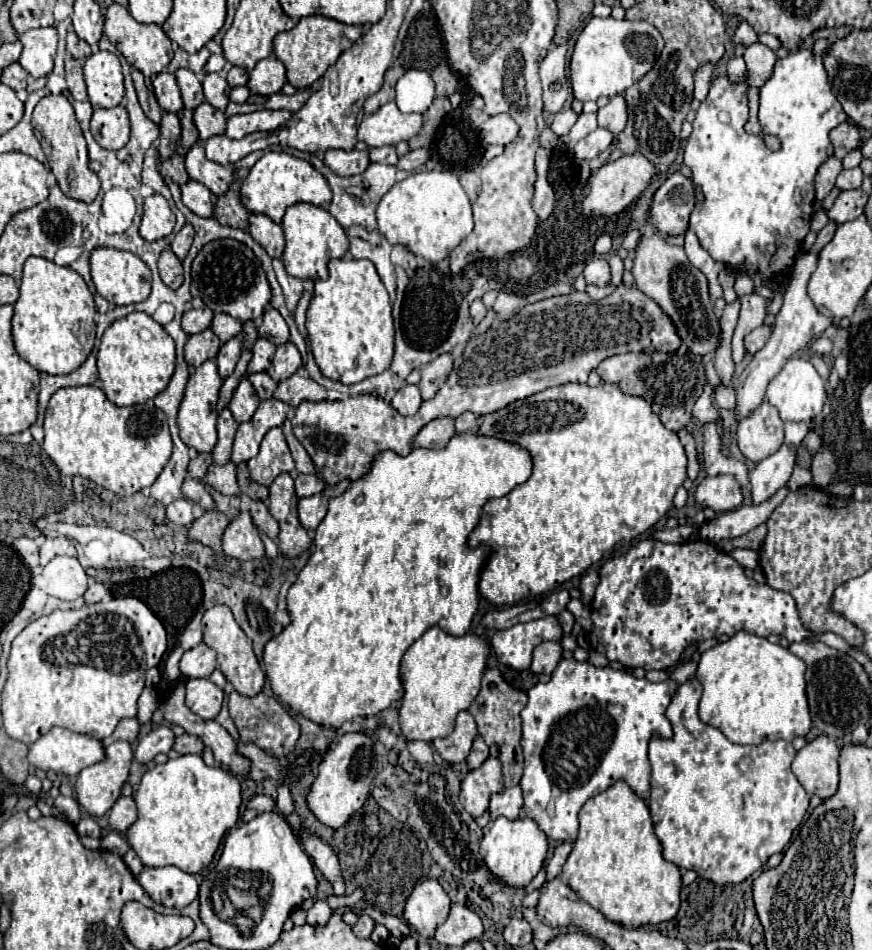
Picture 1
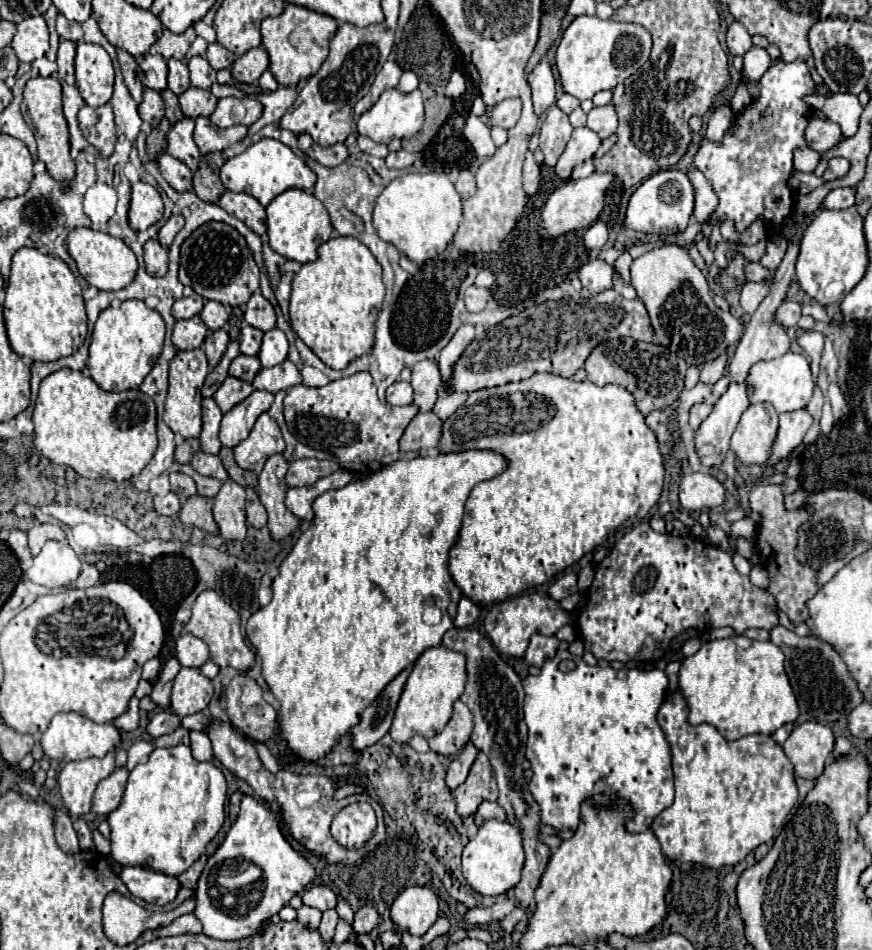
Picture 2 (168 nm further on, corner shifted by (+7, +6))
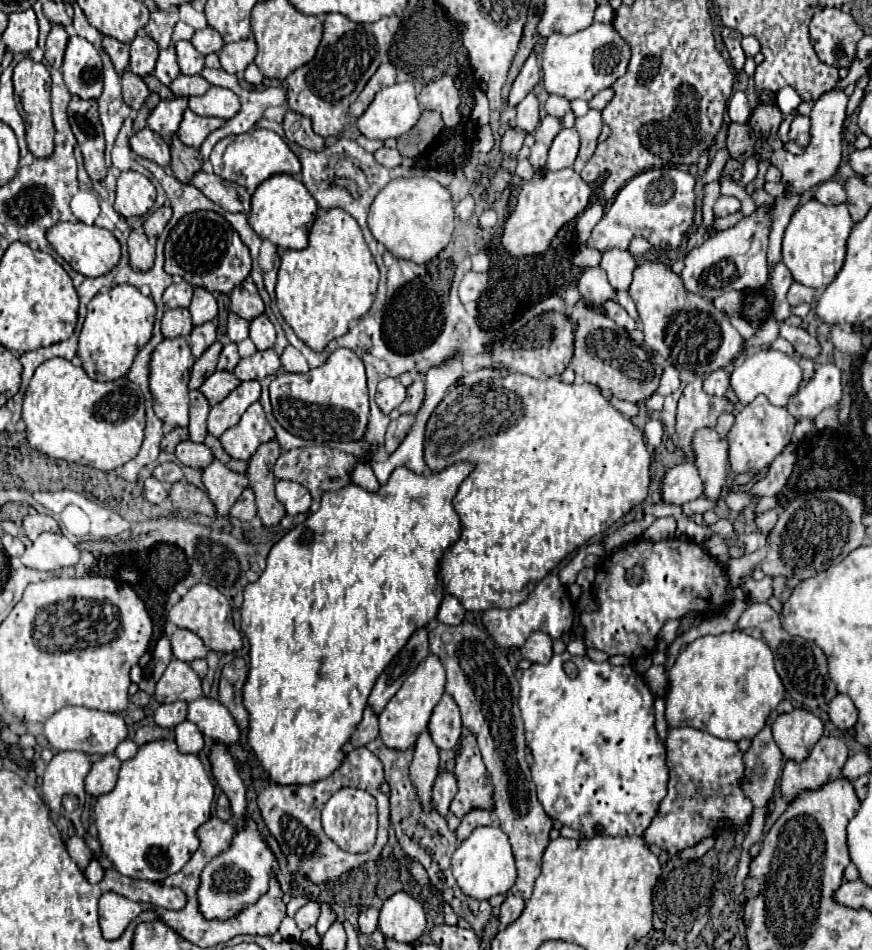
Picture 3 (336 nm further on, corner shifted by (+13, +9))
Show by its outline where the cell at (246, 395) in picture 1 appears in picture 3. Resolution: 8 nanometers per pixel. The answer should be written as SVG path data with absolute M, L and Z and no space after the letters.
M214 371L210 377L206 377L200 391L206 395L210 405L216 405L228 393L232 393L232 389L236 389L238 385L240 385L240 379L234 373L230 373L230 371Z

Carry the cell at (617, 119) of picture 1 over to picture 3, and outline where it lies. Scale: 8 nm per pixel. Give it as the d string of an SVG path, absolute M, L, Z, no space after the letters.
M590 109L584 117L576 119L576 131L580 135L580 153L574 161L574 171L580 173L582 167L586 165L586 161L592 157L594 149L596 149L596 139L600 135L602 129L602 115L600 111Z

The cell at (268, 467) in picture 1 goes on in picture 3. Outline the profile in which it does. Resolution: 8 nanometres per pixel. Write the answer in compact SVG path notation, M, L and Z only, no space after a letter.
M256 401L246 409L242 419L234 427L222 433L220 443L230 457L248 461L252 453L270 439L274 439L274 429L270 427L262 411L262 405Z

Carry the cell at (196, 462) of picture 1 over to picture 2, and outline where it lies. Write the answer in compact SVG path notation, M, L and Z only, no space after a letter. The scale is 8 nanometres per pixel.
M190 438L190 440L184 440L184 442L176 448L174 458L176 458L176 462L180 462L180 464L188 464L190 458L192 458L198 450L200 450L200 442L198 442L196 438Z

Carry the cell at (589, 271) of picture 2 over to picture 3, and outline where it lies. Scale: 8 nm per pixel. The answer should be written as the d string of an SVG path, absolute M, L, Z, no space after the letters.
M600 267L584 269L582 277L578 281L578 289L580 289L580 295L584 297L584 301L592 307L600 307L608 299L616 299L616 291L608 283L606 273Z

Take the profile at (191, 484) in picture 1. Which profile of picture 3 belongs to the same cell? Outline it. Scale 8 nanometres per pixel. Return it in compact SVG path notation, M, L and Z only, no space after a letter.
M162 463L162 465L158 465L154 469L152 475L162 483L176 483L176 481L180 481L184 477L182 469L176 463Z

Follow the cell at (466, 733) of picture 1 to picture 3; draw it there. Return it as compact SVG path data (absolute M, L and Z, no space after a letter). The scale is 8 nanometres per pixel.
M444 693L434 707L428 731L438 749L454 749L458 745L462 733L462 719L456 701L448 693Z

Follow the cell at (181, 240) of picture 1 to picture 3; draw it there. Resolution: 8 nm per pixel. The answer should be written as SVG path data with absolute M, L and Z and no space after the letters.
M162 205L154 213L150 213L148 219L144 221L144 233L148 237L158 237L164 231L166 223L170 221L170 217L172 217L172 209L168 205Z

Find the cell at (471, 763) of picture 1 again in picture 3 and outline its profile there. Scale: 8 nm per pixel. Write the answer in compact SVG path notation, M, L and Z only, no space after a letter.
M440 773L440 777L434 783L434 789L432 789L432 803L436 805L434 809L442 817L448 815L448 807L450 807L454 795L456 795L456 779L454 779L454 773Z

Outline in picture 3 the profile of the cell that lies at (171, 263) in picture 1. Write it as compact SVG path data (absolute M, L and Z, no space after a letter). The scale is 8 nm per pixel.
M132 229L128 237L128 257L130 267L138 271L148 271L154 261L154 245L150 245L148 237L142 229Z

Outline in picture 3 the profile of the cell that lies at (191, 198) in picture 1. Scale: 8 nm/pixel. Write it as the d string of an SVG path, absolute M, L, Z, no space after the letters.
M148 127L132 133L130 149L144 159L150 159L162 167L168 167L168 143Z

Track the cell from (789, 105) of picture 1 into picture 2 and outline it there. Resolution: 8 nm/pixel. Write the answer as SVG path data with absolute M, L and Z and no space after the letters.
M778 58L762 76L758 90L760 96L736 116L722 142L702 138L692 158L694 166L706 176L718 196L718 208L706 222L710 226L732 220L736 232L744 232L760 220L772 230L794 212L796 194L790 188L794 172L792 160L796 150L808 146L804 130L812 120L812 108L804 102L804 96L816 94L816 82L806 62L784 62Z

